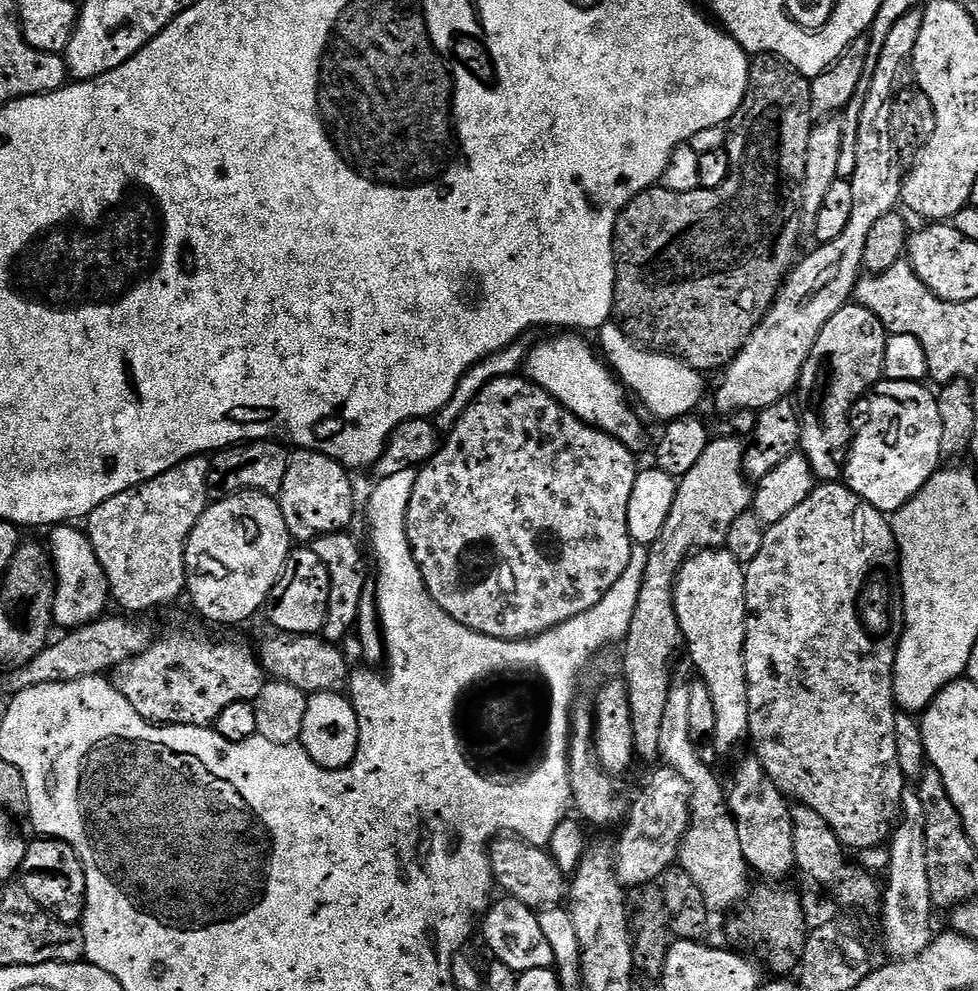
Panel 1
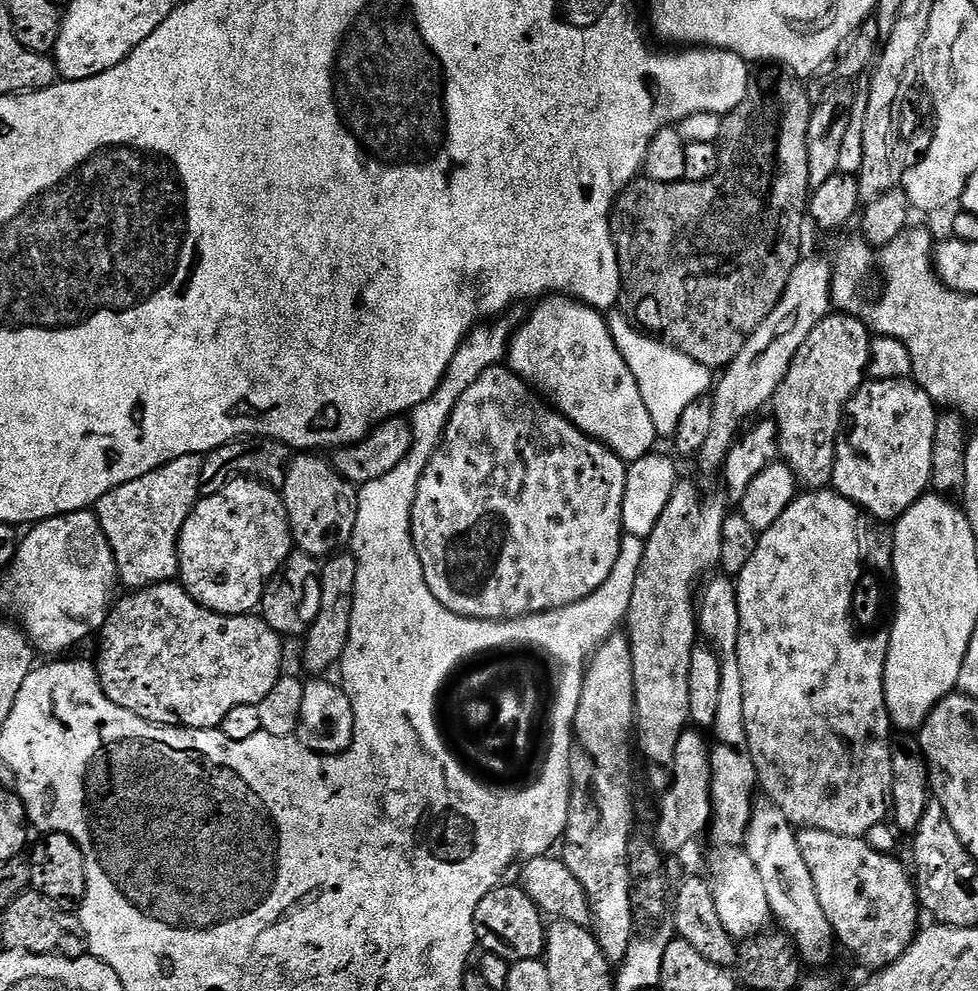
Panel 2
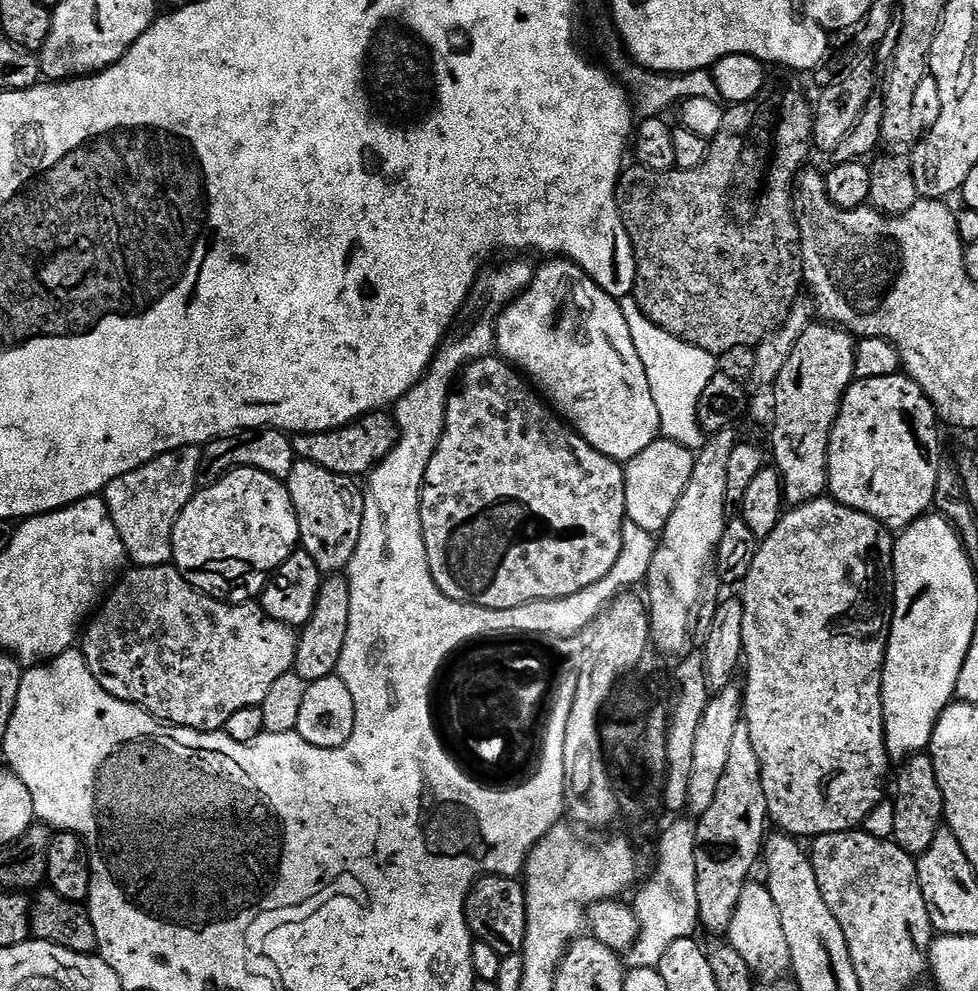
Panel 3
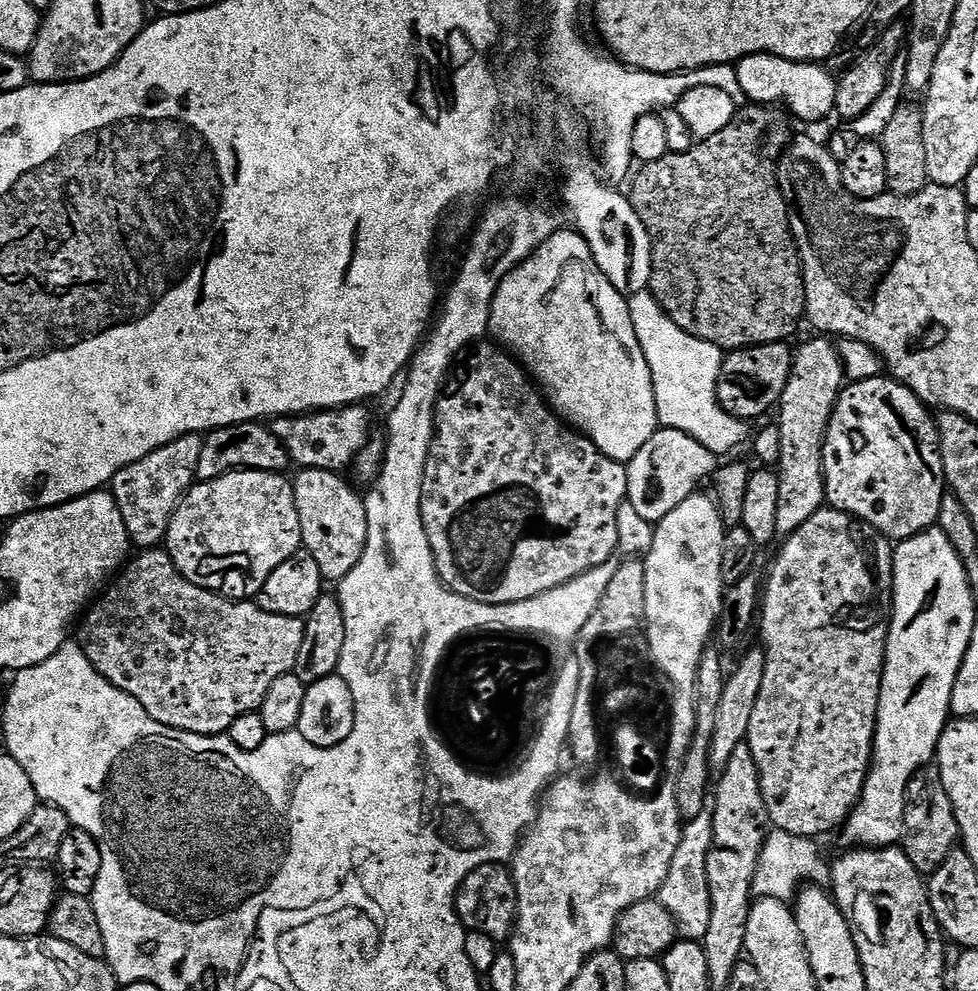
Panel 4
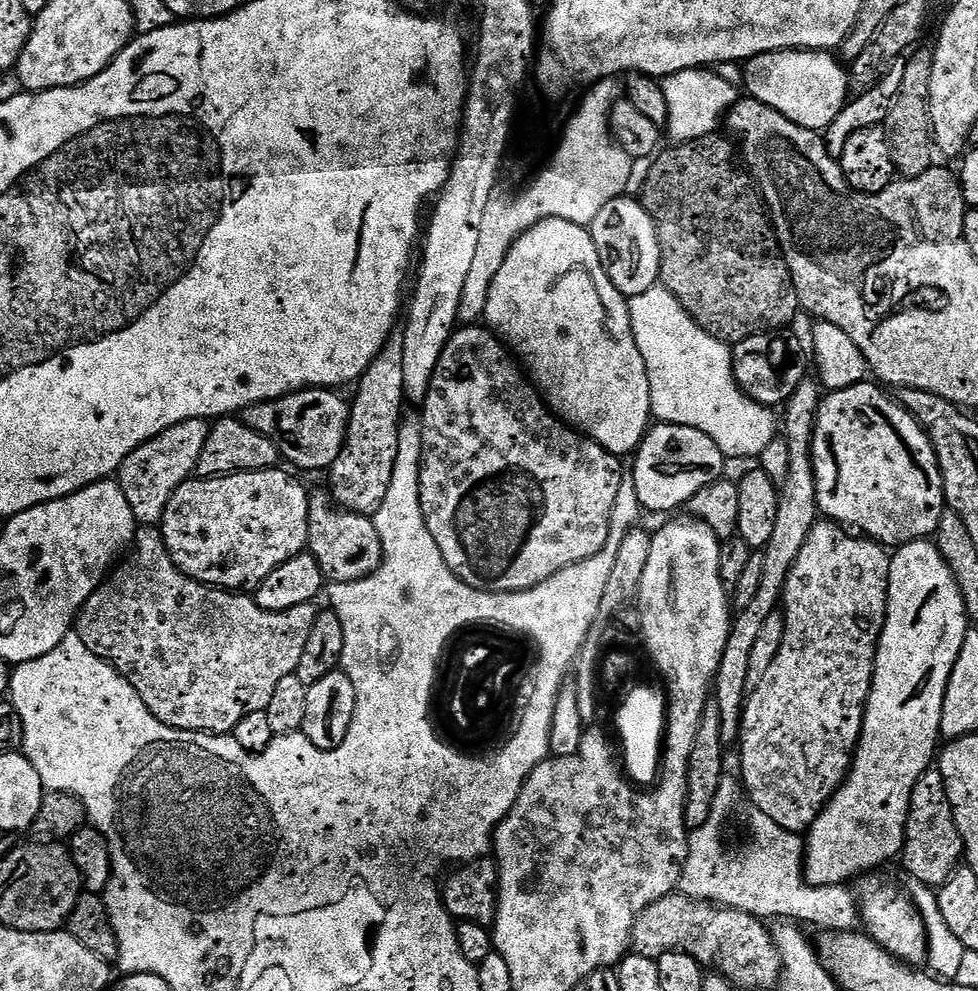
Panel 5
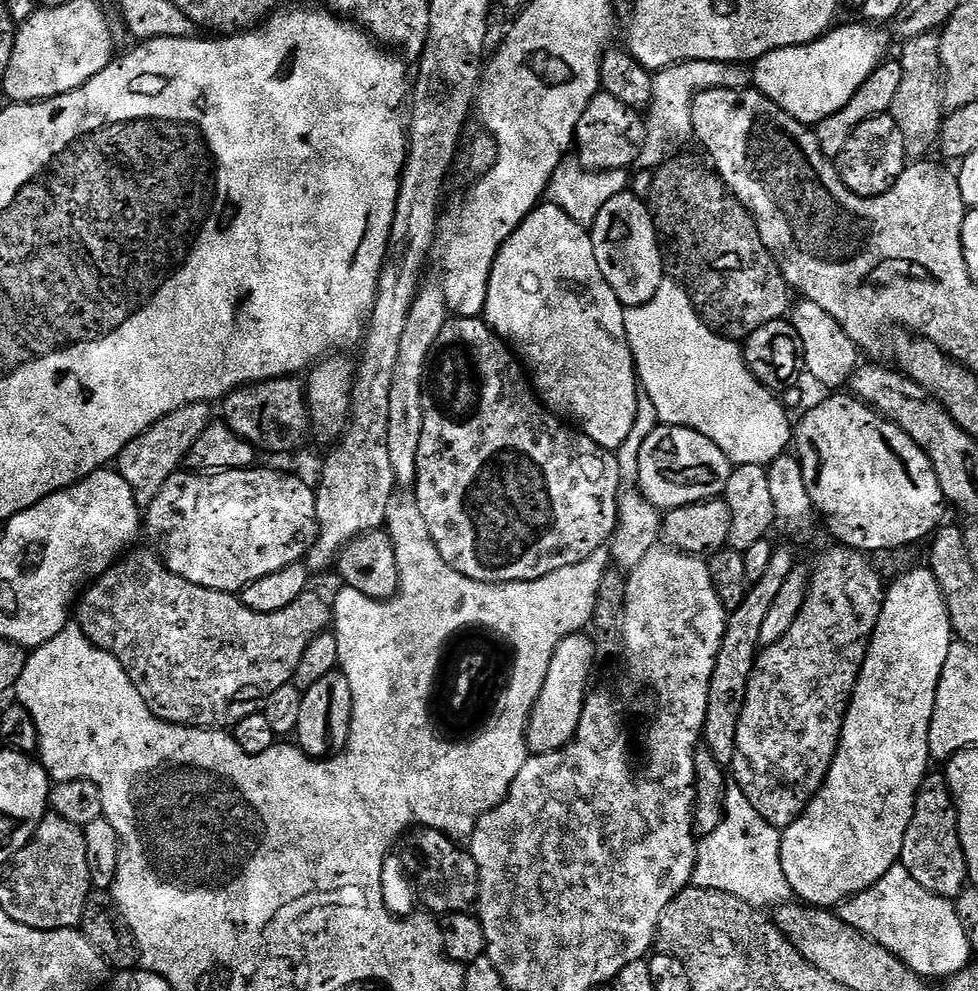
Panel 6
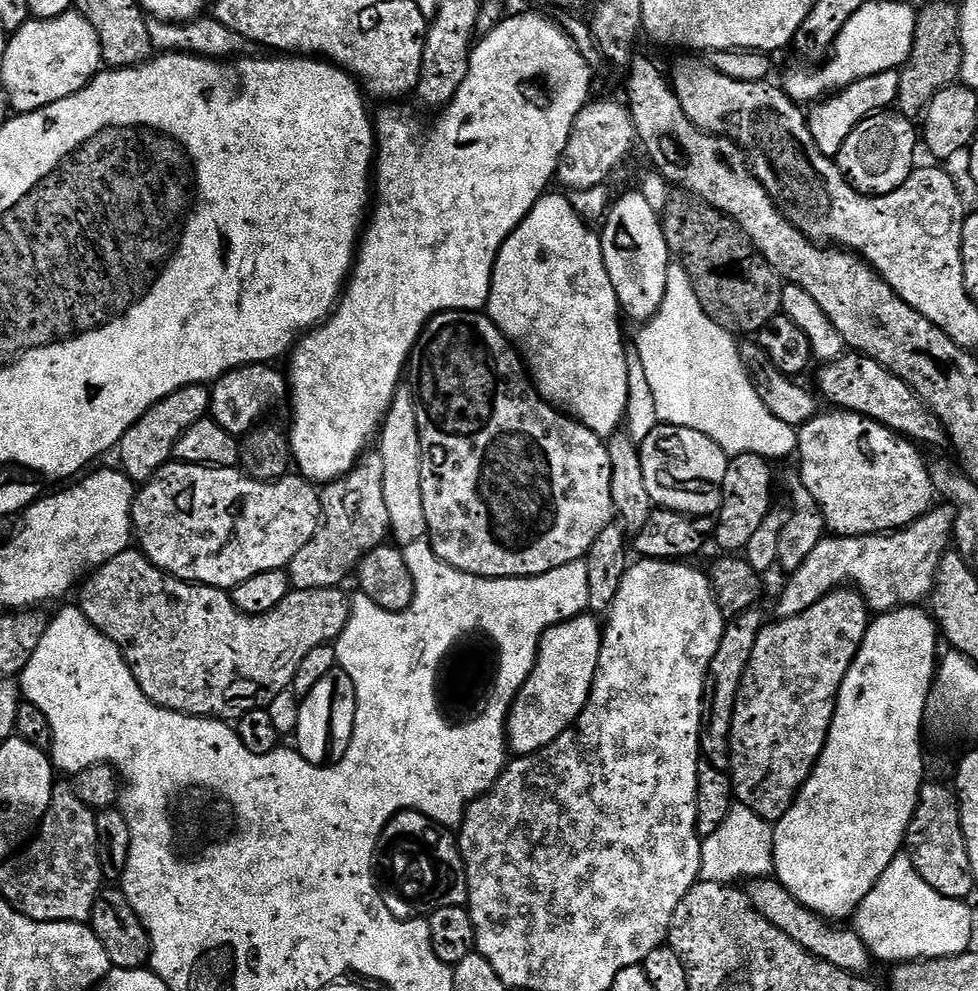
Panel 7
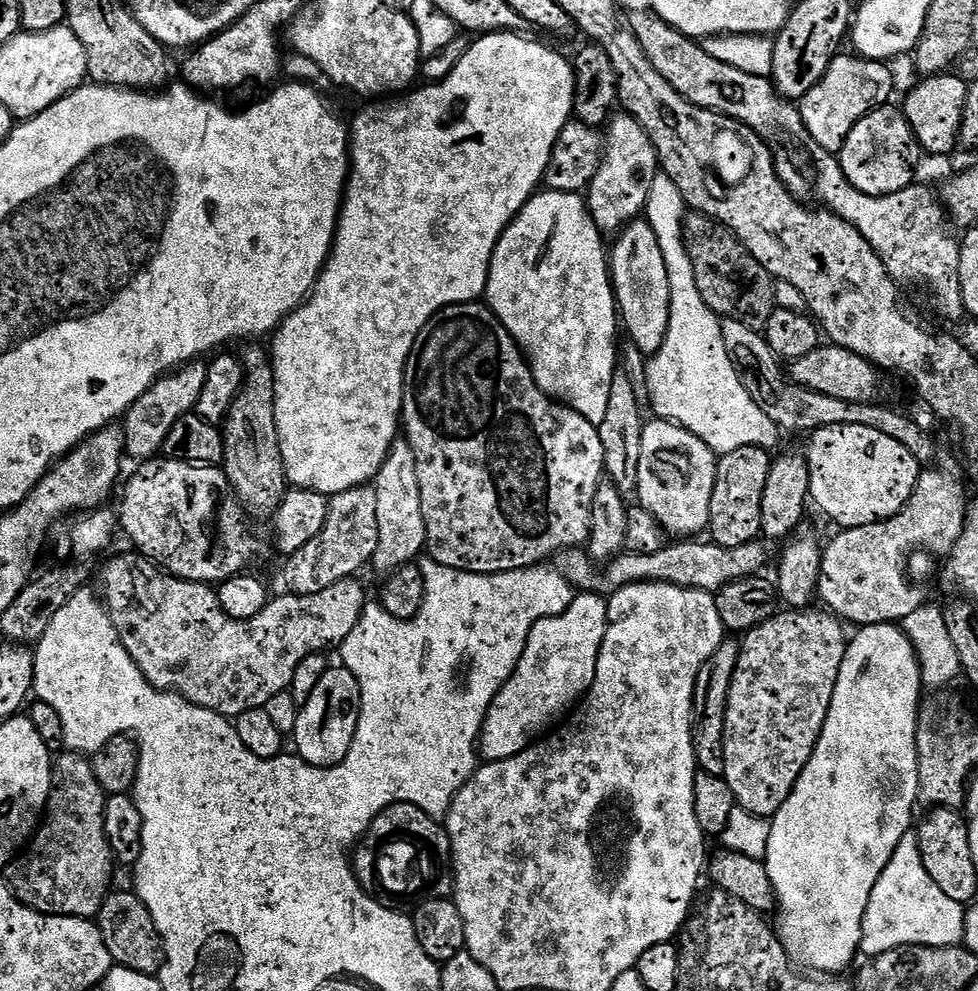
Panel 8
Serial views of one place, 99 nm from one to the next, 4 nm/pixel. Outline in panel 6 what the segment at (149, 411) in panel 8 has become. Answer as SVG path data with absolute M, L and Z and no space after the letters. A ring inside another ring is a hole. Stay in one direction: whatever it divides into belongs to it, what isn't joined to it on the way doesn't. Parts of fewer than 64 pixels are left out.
M191 404L185 408L166 414L154 426L150 426L138 438L134 438L121 450L118 457L118 470L126 482L130 482L130 490L134 490L136 501L141 506L151 504L152 500L166 486L166 482L174 473L181 471L187 461L190 450L198 438L202 438L202 430L214 423L213 405Z

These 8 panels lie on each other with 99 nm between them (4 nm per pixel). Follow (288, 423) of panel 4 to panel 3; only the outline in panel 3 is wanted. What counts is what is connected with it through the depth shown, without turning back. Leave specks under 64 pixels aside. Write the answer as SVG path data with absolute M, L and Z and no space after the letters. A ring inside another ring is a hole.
M391 411L370 412L359 422L325 432L301 432L291 437L292 449L301 460L309 460L339 476L364 478L400 440L400 427Z

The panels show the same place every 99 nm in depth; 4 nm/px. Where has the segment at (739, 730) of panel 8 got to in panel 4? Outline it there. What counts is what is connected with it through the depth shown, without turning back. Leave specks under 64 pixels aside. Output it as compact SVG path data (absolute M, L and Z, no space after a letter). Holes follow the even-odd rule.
M825 506L810 518L810 522L798 526L794 534L783 541L780 553L772 560L772 569L768 572L768 580L762 584L762 599L758 609L758 630L764 649L765 670L762 678L762 690L758 690L758 702L754 702L754 715L750 718L747 746L754 758L754 766L758 768L760 790L764 799L766 820L773 829L789 832L792 836L820 838L823 832L831 828L839 829L847 815L856 807L860 799L860 789L868 777L868 768L872 764L872 736L876 733L876 707L880 701L880 679L884 673L884 651L888 641L888 621L890 604L887 599L872 600L879 592L887 593L890 588L892 565L876 552L876 544L871 540L873 529L857 522L845 512L831 506Z

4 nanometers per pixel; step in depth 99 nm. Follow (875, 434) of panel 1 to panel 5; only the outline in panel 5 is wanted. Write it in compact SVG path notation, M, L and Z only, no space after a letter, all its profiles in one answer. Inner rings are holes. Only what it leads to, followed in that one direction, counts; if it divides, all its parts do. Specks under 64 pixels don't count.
M865 382L828 392L821 399L812 431L812 469L818 506L827 519L847 526L881 546L899 546L931 537L946 505L942 474L928 435L900 405L899 399L892 397L891 400L883 391L887 392L879 383Z

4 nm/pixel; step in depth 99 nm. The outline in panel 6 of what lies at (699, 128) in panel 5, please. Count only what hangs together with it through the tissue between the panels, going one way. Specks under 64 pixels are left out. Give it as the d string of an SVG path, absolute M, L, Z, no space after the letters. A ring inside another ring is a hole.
M691 60L681 64L671 64L668 68L661 68L653 75L654 98L650 115L647 117L648 137L644 147L644 156L660 156L672 158L677 155L676 147L693 139L692 104L699 92L709 92L715 88L729 88L738 90L752 84L751 71L743 63L727 64L713 60Z

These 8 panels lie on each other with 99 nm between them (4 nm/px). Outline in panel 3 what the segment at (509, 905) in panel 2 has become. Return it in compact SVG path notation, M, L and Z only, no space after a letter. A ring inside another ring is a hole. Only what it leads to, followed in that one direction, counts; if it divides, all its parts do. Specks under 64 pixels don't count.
M495 874L481 875L472 885L472 890L468 894L468 902L464 905L464 912L468 915L468 926L472 929L473 937L479 943L492 947L502 958L523 953L526 942L526 898L524 897L524 885L519 879Z

